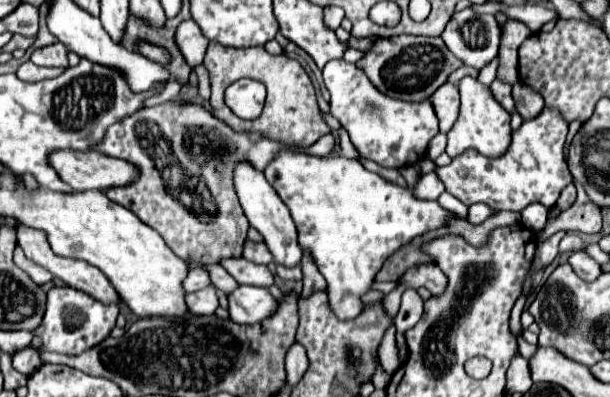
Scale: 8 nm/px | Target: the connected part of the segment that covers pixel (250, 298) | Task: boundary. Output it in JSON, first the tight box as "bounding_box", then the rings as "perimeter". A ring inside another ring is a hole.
{"bounding_box":[229,286,279,326],"perimeter":[[[241,286],[229,298],[231,320],[241,326],[263,322],[265,318],[273,316],[277,308],[279,308],[279,302],[273,298],[273,294],[267,288]]]}

